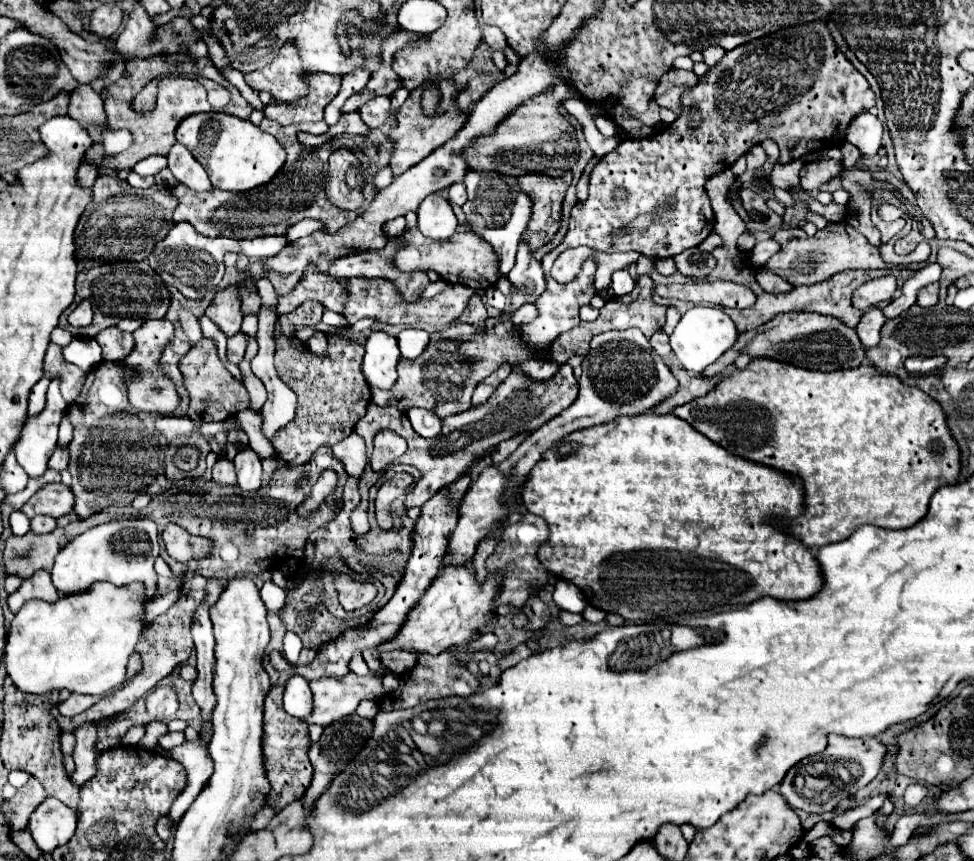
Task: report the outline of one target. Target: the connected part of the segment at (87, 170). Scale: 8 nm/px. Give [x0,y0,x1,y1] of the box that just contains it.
[77,164,98,189]

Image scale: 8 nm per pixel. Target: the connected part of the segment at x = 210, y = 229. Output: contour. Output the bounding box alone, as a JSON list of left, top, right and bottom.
[173,118,355,240]

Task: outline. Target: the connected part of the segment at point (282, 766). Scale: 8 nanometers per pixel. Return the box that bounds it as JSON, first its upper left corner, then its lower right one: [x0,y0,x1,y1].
[263,678,313,810]

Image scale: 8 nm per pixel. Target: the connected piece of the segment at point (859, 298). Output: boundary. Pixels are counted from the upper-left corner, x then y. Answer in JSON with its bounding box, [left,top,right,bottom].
[852,276,897,310]

